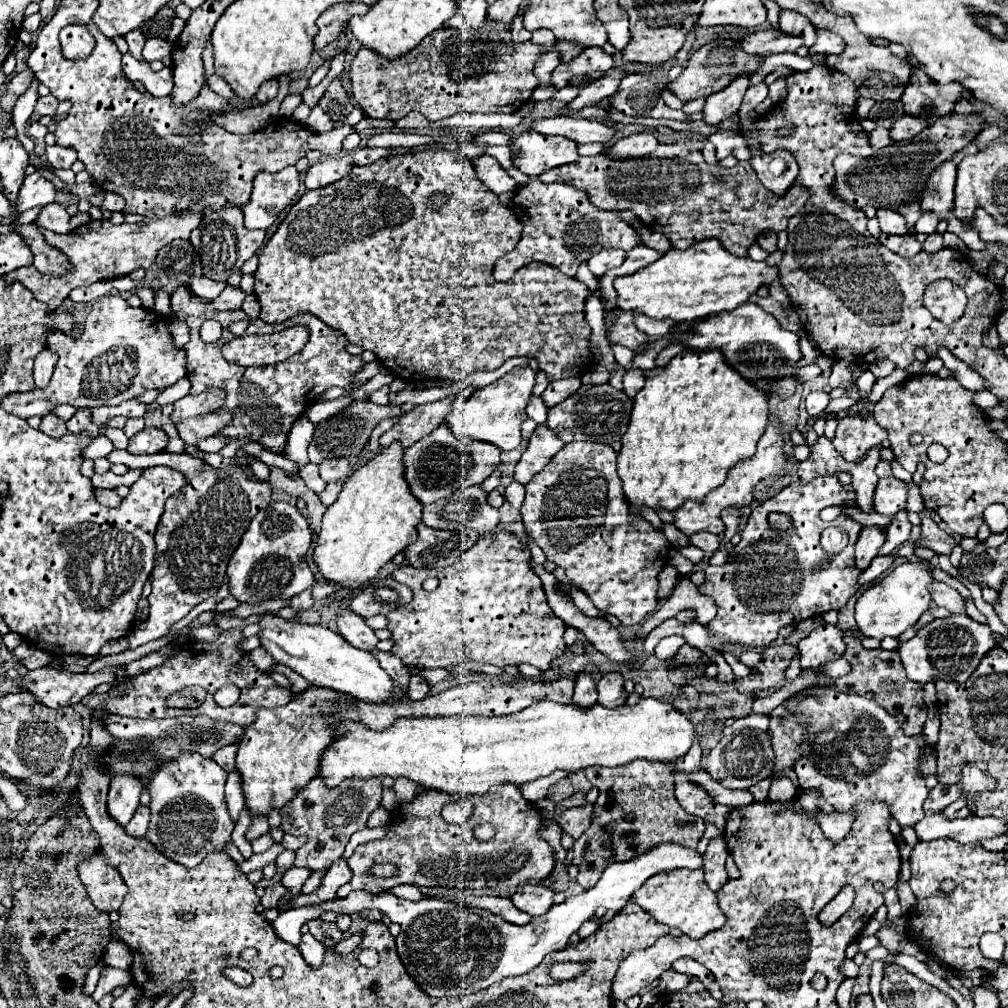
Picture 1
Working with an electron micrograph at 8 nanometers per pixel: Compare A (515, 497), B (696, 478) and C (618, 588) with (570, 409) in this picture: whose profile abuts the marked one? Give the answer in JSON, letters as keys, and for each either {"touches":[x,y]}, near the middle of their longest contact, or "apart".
{"A":"apart","B":{"touches":[626,427]},"C":{"touches":[594,441]}}

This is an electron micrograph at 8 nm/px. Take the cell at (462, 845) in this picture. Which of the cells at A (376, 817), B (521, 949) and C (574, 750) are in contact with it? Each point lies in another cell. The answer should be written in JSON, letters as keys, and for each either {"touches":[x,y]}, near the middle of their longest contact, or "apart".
{"A":{"touches":[388,819]},"B":{"touches":[363,890]},"C":{"touches":[491,786]}}

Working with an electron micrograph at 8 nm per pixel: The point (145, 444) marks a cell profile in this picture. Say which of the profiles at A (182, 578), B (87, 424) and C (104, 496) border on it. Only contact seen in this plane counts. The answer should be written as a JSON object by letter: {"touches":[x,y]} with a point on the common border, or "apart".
{"A":{"touches":[143,453]},"B":"apart","C":"apart"}

